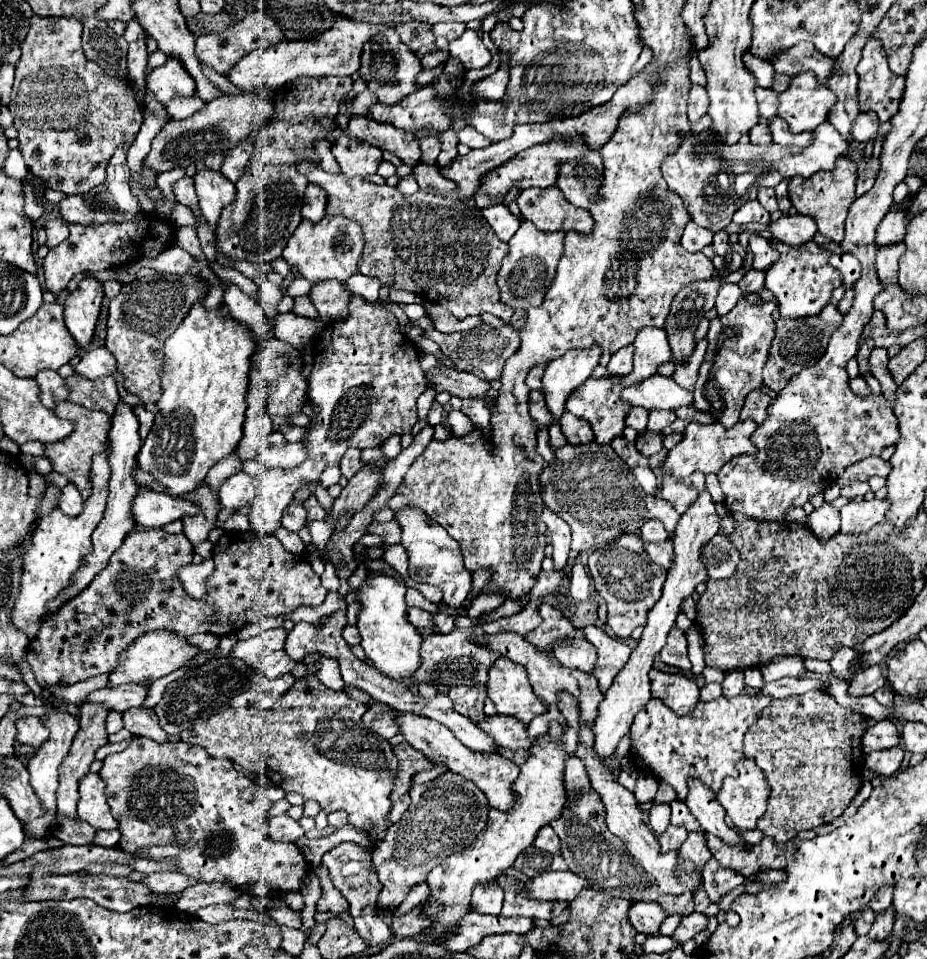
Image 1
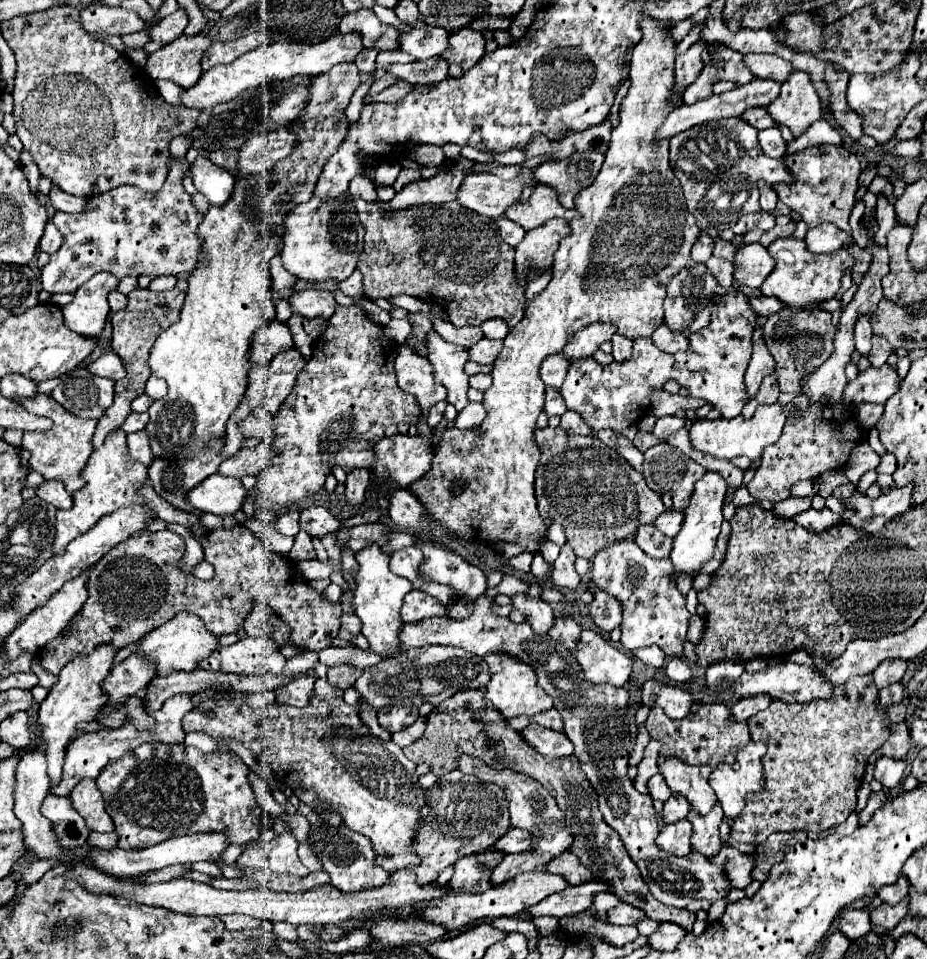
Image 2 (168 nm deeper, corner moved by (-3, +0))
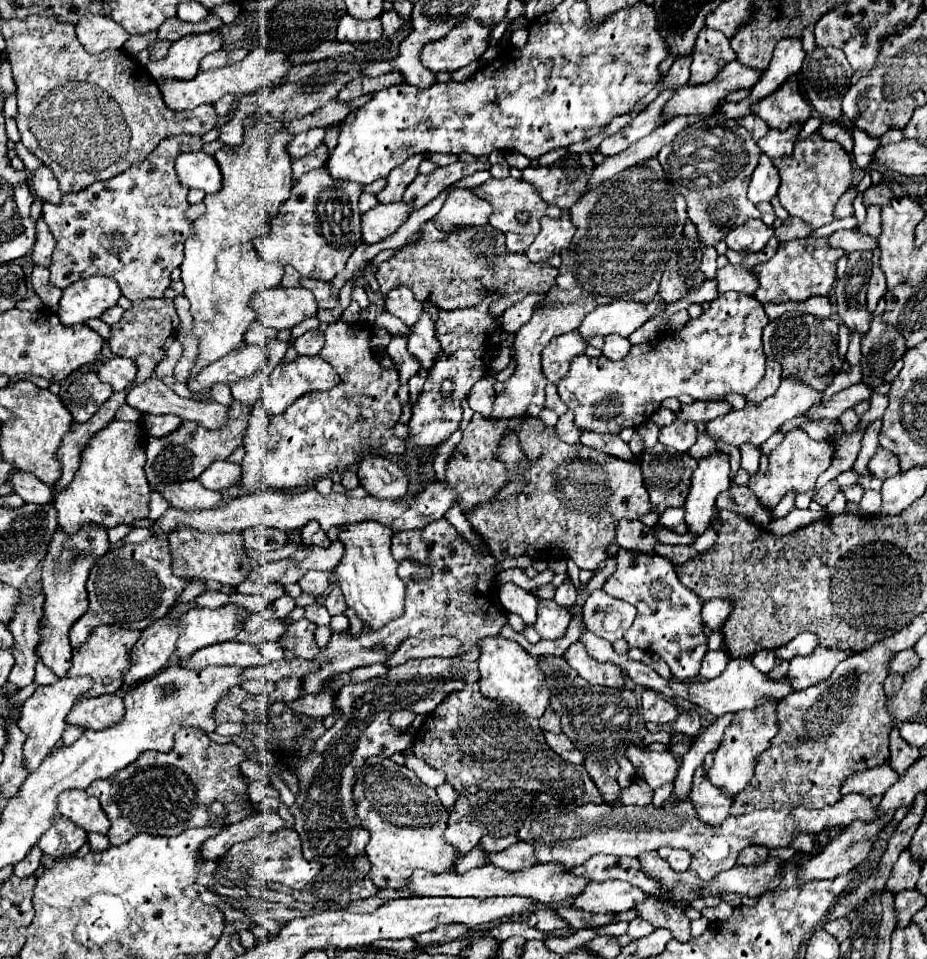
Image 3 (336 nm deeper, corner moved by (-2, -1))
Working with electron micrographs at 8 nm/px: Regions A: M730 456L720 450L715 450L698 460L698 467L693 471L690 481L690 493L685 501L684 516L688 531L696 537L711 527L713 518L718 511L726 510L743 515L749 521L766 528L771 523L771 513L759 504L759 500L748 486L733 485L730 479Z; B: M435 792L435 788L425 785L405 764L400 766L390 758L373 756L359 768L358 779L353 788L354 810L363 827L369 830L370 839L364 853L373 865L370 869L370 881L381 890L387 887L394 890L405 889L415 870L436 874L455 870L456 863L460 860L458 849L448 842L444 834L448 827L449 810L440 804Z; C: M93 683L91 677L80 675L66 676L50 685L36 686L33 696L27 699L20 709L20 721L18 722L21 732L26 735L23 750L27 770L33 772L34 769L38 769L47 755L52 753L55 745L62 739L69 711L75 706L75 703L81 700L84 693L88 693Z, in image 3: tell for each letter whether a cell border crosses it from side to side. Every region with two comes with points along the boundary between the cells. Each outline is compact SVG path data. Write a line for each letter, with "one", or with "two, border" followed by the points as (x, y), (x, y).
A: two, border (732, 484), (715, 499), (715, 506), (718, 510)
B: one
C: one

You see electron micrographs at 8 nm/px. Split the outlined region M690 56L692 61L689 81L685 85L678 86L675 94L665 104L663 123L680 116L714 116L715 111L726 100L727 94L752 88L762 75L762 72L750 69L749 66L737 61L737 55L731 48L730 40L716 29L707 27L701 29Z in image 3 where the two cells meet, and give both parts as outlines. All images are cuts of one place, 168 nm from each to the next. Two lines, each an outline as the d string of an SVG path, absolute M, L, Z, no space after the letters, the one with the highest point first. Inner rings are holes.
M704 27L697 35L693 52L690 55L690 78L687 84L702 85L713 80L721 69L737 60L730 40L716 29Z
M734 60L725 65L721 72L717 73L713 80L709 83L702 85L689 85L685 84L676 88L675 94L673 94L663 109L662 122L670 121L674 117L680 116L714 116L715 111L721 106L722 102L726 100L727 94L737 90L747 90L752 88L762 72L756 71L756 69L750 69L749 66L745 66L742 62Z

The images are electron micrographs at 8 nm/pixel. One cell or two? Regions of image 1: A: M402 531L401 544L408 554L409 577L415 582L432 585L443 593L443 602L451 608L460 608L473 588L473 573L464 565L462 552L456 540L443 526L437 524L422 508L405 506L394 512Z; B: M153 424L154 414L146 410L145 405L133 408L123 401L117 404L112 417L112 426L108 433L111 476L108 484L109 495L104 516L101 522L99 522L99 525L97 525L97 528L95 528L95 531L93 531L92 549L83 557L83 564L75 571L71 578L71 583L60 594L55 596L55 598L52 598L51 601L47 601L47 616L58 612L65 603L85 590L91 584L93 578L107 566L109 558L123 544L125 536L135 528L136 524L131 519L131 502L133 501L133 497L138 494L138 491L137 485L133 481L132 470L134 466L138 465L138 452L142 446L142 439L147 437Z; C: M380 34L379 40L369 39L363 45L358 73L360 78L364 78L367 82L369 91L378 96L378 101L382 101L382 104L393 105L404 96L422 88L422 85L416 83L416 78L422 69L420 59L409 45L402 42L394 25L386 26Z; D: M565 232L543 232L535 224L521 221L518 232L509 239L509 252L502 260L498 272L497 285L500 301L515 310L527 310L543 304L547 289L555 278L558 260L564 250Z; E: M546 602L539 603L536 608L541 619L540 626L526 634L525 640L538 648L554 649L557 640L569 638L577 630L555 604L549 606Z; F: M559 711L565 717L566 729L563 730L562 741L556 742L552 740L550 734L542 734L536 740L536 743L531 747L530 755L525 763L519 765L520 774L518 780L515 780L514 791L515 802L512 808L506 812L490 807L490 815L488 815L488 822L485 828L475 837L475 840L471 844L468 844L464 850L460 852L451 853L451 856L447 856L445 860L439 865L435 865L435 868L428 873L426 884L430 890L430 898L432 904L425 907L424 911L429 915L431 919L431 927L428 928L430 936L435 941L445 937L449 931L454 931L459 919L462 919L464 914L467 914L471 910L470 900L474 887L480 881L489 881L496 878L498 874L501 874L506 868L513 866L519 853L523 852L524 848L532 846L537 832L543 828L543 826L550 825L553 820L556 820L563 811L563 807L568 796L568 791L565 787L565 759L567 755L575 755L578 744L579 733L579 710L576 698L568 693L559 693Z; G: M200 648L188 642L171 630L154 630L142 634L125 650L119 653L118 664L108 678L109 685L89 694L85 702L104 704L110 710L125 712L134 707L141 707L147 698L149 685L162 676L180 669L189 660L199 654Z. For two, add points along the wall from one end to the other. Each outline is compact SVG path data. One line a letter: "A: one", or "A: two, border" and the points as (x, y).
A: one
B: two, border (134, 408), (133, 412), (138, 421), (137, 433), (141, 439)
C: one
D: one
E: one
F: one
G: two, border (148, 685), (144, 683), (123, 683), (117, 686), (109, 686)

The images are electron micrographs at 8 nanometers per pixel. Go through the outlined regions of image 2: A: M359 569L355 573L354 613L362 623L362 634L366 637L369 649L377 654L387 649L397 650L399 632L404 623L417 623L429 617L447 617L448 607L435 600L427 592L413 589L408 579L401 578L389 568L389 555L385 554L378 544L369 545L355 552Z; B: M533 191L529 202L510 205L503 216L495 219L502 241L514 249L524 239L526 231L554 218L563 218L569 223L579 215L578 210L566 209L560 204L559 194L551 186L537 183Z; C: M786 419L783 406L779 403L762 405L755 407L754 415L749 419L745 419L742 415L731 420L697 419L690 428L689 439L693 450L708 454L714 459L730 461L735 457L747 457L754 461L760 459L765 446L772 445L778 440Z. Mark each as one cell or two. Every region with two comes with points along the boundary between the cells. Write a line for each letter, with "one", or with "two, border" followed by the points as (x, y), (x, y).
A: two, border (412, 588), (404, 596), (400, 608), (403, 623)
B: two, border (503, 216), (517, 223), (525, 231)
C: one

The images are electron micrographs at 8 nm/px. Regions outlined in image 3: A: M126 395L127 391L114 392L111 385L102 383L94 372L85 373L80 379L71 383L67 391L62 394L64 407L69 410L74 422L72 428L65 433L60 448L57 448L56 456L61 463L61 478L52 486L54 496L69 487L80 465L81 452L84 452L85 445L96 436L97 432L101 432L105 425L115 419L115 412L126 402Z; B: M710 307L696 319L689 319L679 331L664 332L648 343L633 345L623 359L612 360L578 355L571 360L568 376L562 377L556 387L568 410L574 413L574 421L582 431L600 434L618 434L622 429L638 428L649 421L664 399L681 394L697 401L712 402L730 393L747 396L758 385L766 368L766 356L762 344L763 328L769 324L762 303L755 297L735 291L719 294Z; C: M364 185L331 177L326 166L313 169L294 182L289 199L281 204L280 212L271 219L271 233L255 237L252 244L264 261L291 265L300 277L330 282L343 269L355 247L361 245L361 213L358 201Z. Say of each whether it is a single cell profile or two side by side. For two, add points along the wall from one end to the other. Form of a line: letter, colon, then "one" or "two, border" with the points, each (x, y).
A: two, border (114, 392), (90, 417), (82, 422), (74, 422)
B: one
C: one

